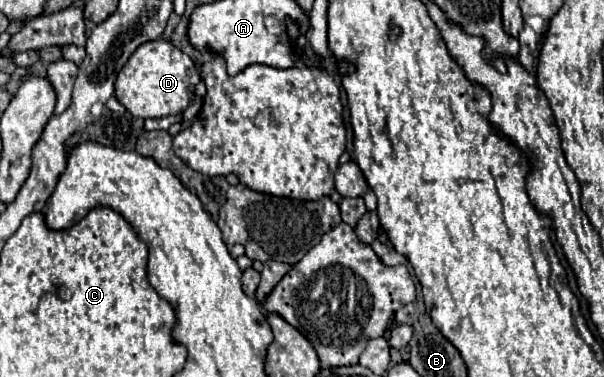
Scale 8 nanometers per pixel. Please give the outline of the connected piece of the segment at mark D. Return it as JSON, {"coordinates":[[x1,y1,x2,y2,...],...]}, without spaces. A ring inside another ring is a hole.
{"coordinates":[[154,39,140,45,116,79,118,101,136,117,160,119,166,115,180,115,190,105,190,89,200,83,194,61,174,47,170,41]]}

